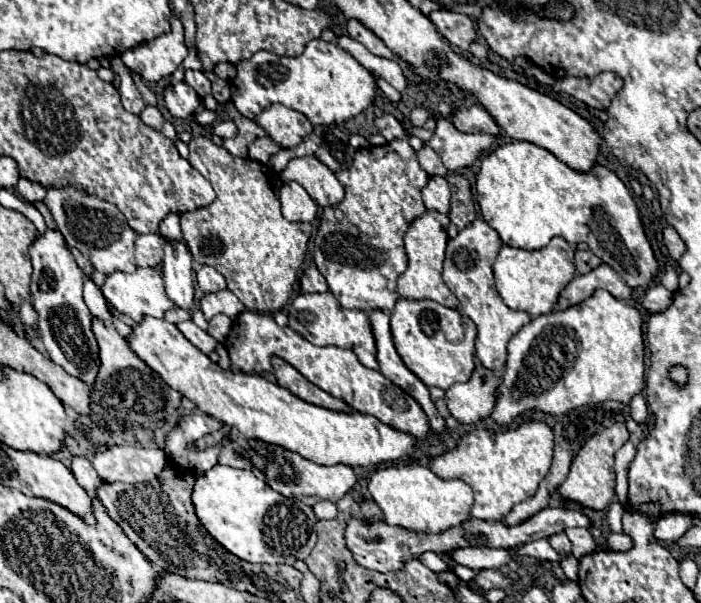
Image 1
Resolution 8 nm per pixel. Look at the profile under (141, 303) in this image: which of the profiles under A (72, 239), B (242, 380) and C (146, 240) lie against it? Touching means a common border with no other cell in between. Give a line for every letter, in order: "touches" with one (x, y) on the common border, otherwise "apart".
A: touches (121, 271)
B: touches (152, 317)
C: touches (149, 267)

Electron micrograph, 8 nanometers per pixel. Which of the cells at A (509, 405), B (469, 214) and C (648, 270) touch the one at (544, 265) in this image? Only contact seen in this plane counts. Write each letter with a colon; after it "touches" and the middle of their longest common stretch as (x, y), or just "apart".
A: touches (543, 313)
B: apart
C: touches (541, 247)

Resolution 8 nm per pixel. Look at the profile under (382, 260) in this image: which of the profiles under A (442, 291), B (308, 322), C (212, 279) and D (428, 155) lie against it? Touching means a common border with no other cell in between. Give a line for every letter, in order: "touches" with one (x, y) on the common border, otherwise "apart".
A: touches (406, 253)
B: touches (343, 305)
C: apart
D: touches (420, 165)

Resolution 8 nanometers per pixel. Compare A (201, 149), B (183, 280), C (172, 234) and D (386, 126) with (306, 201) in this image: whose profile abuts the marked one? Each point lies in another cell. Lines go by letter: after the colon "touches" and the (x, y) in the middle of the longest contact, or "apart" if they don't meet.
A: touches (282, 214)
B: apart
C: apart
D: apart

